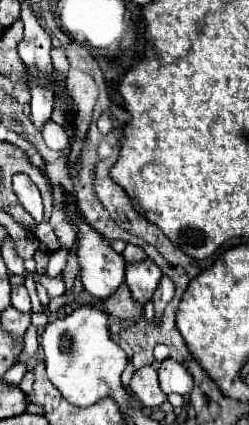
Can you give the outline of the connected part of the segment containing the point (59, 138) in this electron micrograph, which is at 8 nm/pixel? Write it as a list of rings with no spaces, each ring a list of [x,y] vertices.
[[[49,120],[47,124],[45,124],[45,128],[43,128],[43,140],[47,142],[47,146],[51,148],[51,150],[65,150],[67,146],[69,146],[69,136],[67,136],[67,132],[63,130],[63,126],[59,126],[59,124],[55,124],[53,120]]]

